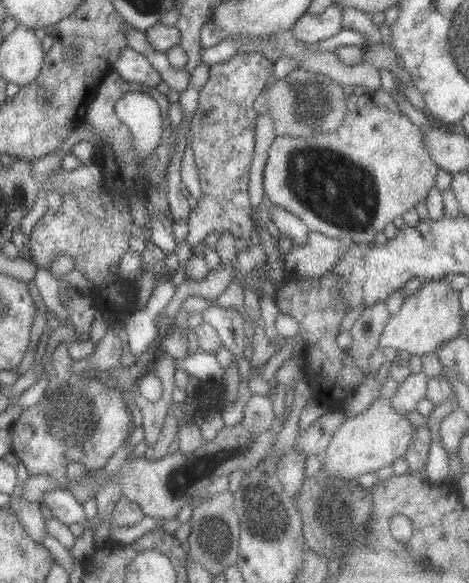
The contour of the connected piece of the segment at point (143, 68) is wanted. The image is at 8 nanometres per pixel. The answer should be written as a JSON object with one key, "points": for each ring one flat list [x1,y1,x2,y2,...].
{"points":[[127,46,111,65,111,70,125,82,145,85,151,90,154,90,155,86,161,82,159,73,148,65,147,59]]}

